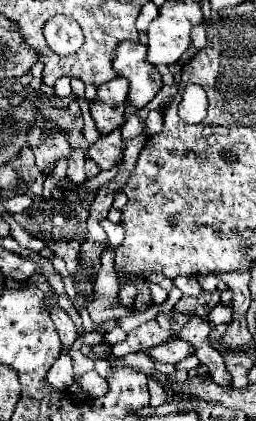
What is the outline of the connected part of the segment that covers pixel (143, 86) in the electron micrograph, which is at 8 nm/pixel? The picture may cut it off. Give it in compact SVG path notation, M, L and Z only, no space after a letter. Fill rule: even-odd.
M121 42L113 54L113 70L129 82L127 100L133 108L143 108L163 86L157 68L147 64L143 56L147 56L147 48L139 42Z

